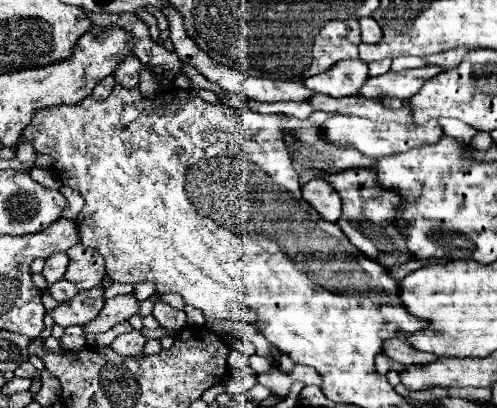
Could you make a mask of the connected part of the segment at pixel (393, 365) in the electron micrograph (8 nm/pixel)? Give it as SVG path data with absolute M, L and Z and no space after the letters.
M384 354L376 358L376 372L378 372L380 376L384 376L384 374L386 374L388 370L394 370L397 372L401 372L404 369L405 369L404 365L398 362L394 362L394 360L388 358L388 356L384 356Z

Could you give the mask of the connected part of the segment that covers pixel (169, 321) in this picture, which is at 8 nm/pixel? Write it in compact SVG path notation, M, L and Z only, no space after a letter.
M156 302L152 316L158 320L160 328L166 328L170 332L178 332L186 326L186 314L184 310L176 310L166 302Z

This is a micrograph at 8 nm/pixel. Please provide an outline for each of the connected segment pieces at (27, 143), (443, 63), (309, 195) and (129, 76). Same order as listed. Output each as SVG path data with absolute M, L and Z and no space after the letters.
M24 140L24 142L18 146L16 158L18 158L20 162L30 162L30 164L34 164L34 160L36 160L36 150L34 150L34 146L32 146L32 140Z
M456 48L456 50L450 50L450 52L442 52L442 54L434 54L434 56L426 56L424 60L428 64L438 64L440 68L448 70L448 68L454 68L462 62L462 58L466 56L468 48Z
M314 178L302 188L304 188L304 200L308 200L310 206L314 206L324 220L328 220L328 222L340 220L342 200L340 200L338 192L330 186L330 182L326 182L322 178Z
M128 56L128 58L120 60L120 64L116 66L112 76L124 88L136 88L138 86L138 72L140 72L140 68L142 68L140 60L136 60L136 56Z

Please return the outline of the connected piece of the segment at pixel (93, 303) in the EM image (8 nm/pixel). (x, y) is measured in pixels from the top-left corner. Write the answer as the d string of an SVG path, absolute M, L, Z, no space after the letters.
M96 286L92 290L78 292L78 296L74 296L64 304L58 304L56 310L52 312L52 318L62 328L72 324L82 326L94 320L100 314L102 306L104 306L104 288Z

